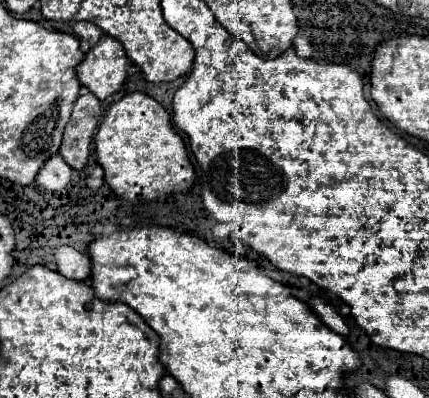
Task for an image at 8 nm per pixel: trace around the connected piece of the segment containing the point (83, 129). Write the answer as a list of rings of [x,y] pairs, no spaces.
[[[86,92],[76,100],[70,124],[64,132],[64,140],[60,146],[62,158],[74,170],[82,170],[86,166],[90,156],[90,144],[102,116],[104,116],[104,108],[92,92]]]

